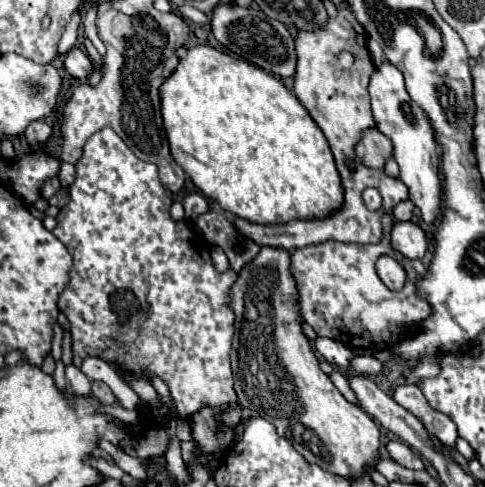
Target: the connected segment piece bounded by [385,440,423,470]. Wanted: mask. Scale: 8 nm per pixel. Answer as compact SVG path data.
M395 440L395 442L389 442L385 448L387 448L389 456L391 456L397 464L401 464L401 466L405 466L405 468L411 468L411 470L423 470L423 460L421 460L421 456L417 456L417 452L415 452L409 444L403 444L403 442Z

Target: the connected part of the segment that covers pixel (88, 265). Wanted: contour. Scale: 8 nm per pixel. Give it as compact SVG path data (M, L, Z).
M103 128L99 132L95 132L89 142L85 144L85 152L83 158L75 164L77 168L77 176L75 182L69 186L69 202L61 208L59 216L57 216L57 226L53 230L53 234L65 244L65 248L71 252L73 256L73 266L69 272L69 284L65 286L65 290L59 294L59 310L67 316L69 324L71 324L71 336L73 336L73 364L79 368L83 358L87 356L99 356L103 360L107 360L109 364L113 362L121 362L127 370L141 374L141 368L151 370L153 374L157 374L159 378L163 378L171 390L171 396L175 398L177 411L185 418L189 419L199 408L201 404L213 404L215 408L227 408L227 404L237 402L237 394L233 390L233 374L231 374L231 362L229 362L229 352L231 352L231 340L235 334L235 314L231 310L231 286L237 280L237 274L233 270L227 272L219 272L213 266L211 254L209 254L209 246L207 242L199 236L199 232L195 232L185 220L173 220L169 214L171 208L171 194L163 188L163 184L159 182L159 174L157 174L157 166L151 162L143 162L139 160L129 148L127 144L111 130L111 128Z

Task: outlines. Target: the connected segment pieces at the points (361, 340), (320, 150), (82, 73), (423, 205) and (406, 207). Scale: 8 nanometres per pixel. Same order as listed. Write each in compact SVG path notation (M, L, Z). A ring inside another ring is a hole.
M391 214L383 216L383 240L379 244L355 244L327 240L321 244L291 250L291 274L297 284L297 304L301 318L319 334L333 340L345 342L351 350L375 350L389 348L391 342L397 344L409 336L409 328L429 316L429 304L417 300L413 280L425 272L421 260L409 260L399 252L393 252L389 244L389 232L393 226ZM379 256L391 256L403 264L407 272L407 282L403 290L391 292L375 272L375 262Z
M199 44L193 46L187 56L179 62L177 70L173 72L173 76L169 76L169 80L161 86L161 114L163 114L163 124L165 124L165 132L169 136L169 146L173 152L173 160L177 160L177 164L181 164L181 168L187 172L189 178L193 178L193 184L211 200L219 202L223 210L227 210L233 216L239 216L243 220L255 222L255 224L287 224L291 220L311 220L311 218L327 218L331 214L335 214L341 206L343 206L343 184L341 184L341 176L335 168L335 160L331 154L331 148L323 136L323 132L317 128L317 124L313 122L313 118L309 116L309 112L305 112L305 108L301 106L301 102L293 96L293 92L289 92L275 76L271 76L269 72L265 72L263 68L257 68L245 60L227 56L211 46Z
M73 48L67 52L63 60L63 68L71 78L87 78L93 72L93 64L85 54L85 50L81 48Z
M383 62L371 74L369 80L369 96L371 96L371 110L377 128L393 142L395 152L393 158L401 168L401 180L409 188L409 200L421 210L421 218L425 224L433 224L433 220L441 212L441 180L439 180L439 148L435 140L433 126L425 112L411 100L405 90L403 74L391 64Z
M405 200L405 202L401 202L401 204L397 204L395 208L393 208L393 218L395 220L401 220L401 222L405 222L405 220L411 220L413 218L413 204L409 202L409 200Z

